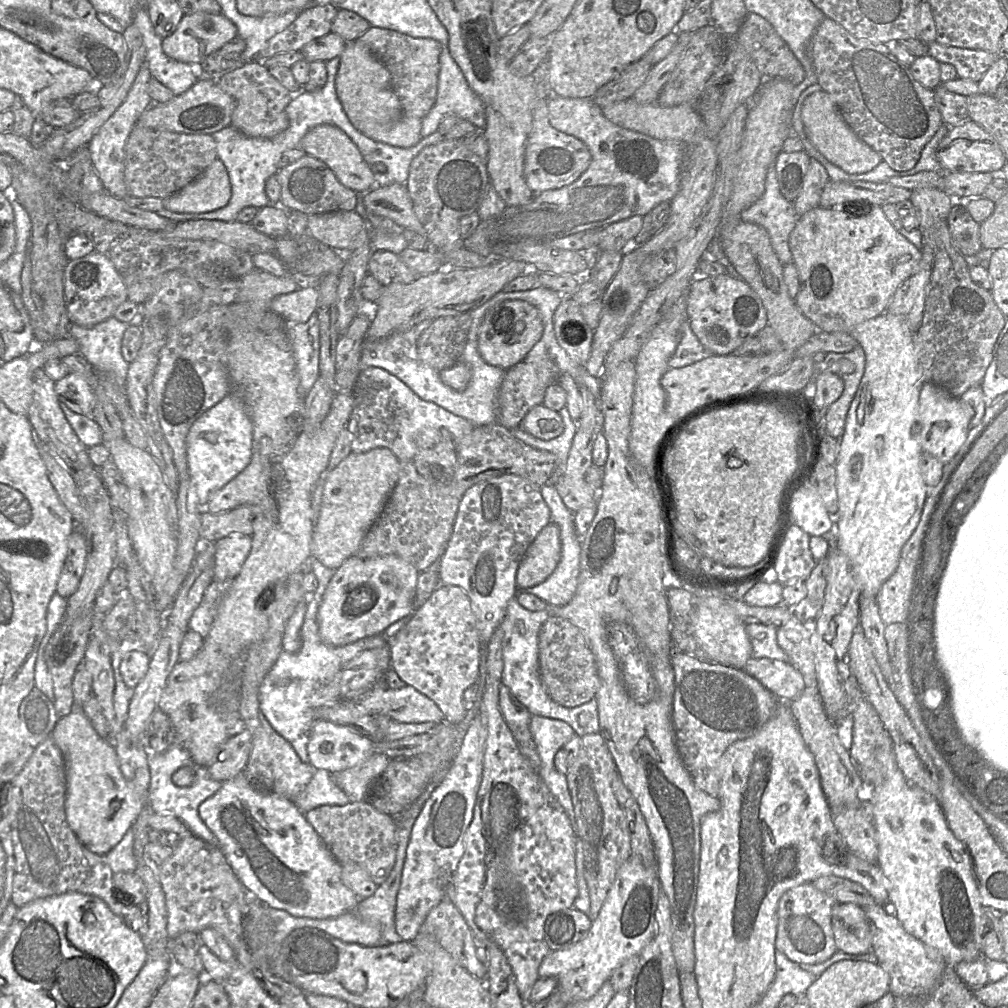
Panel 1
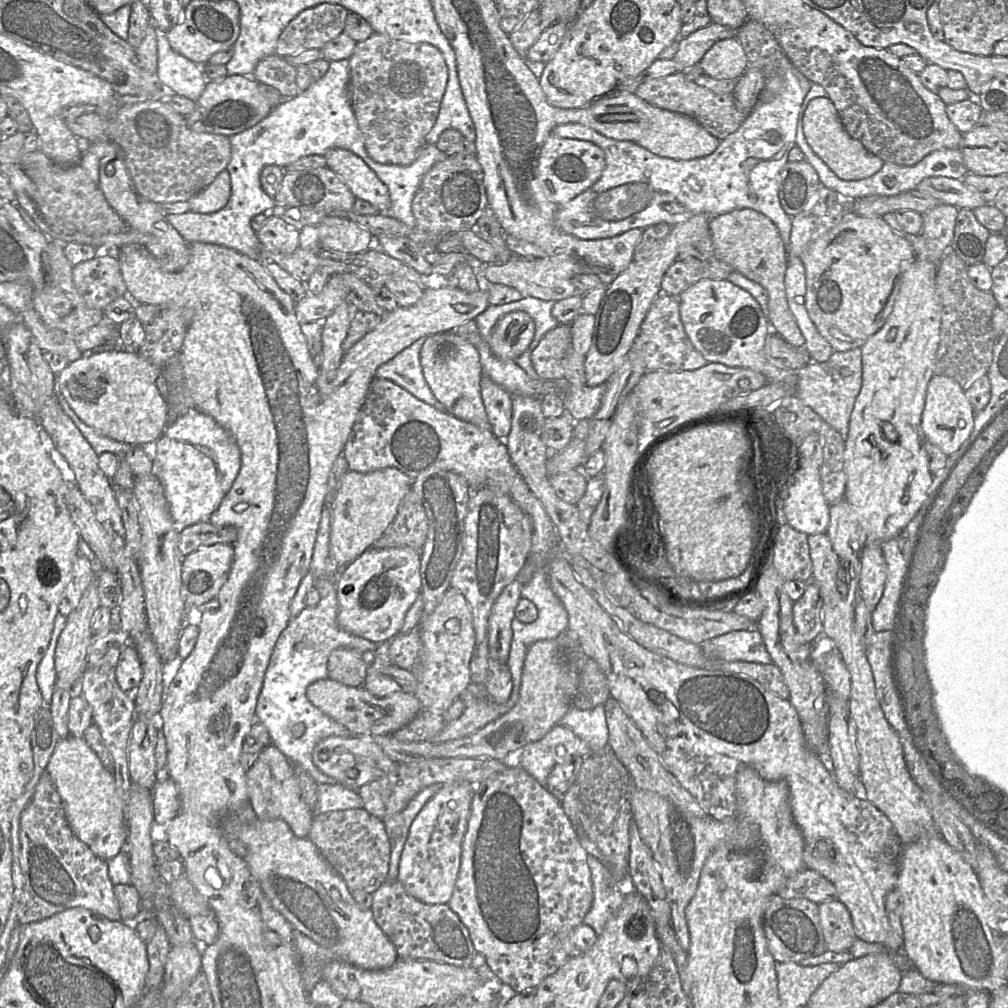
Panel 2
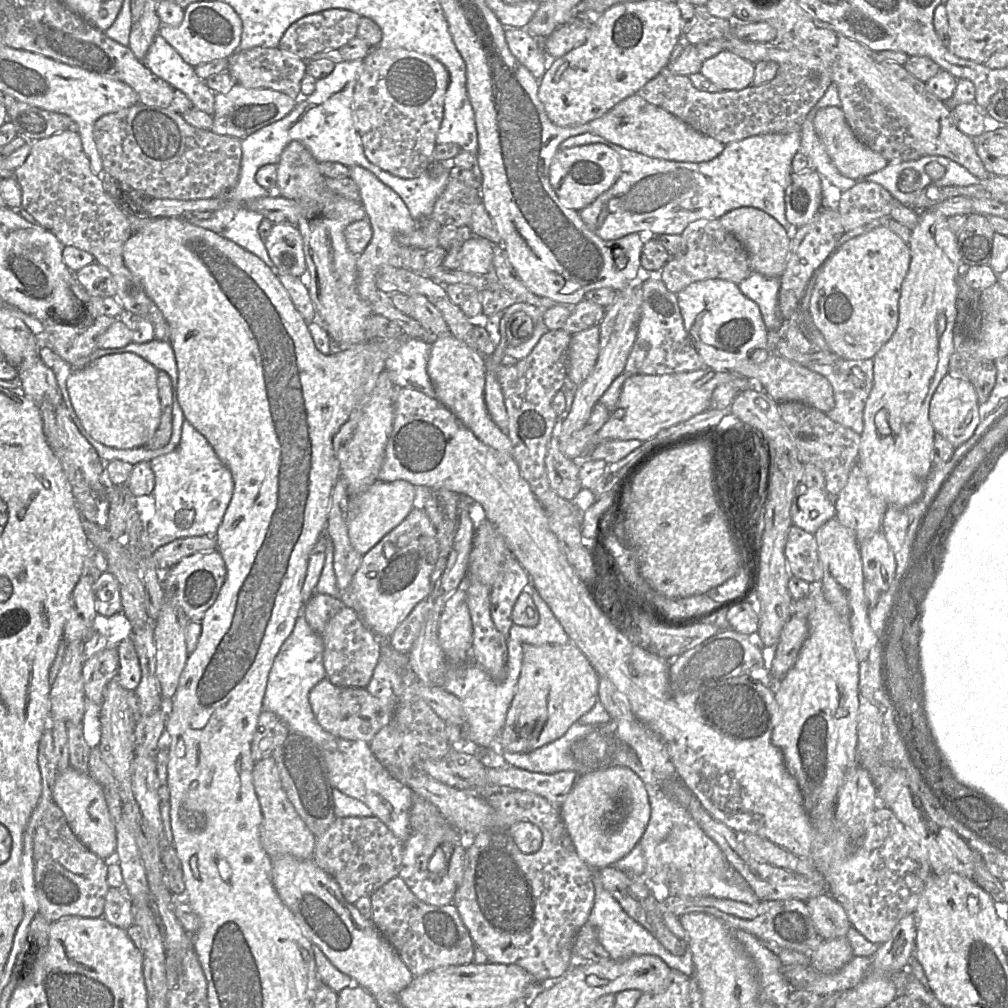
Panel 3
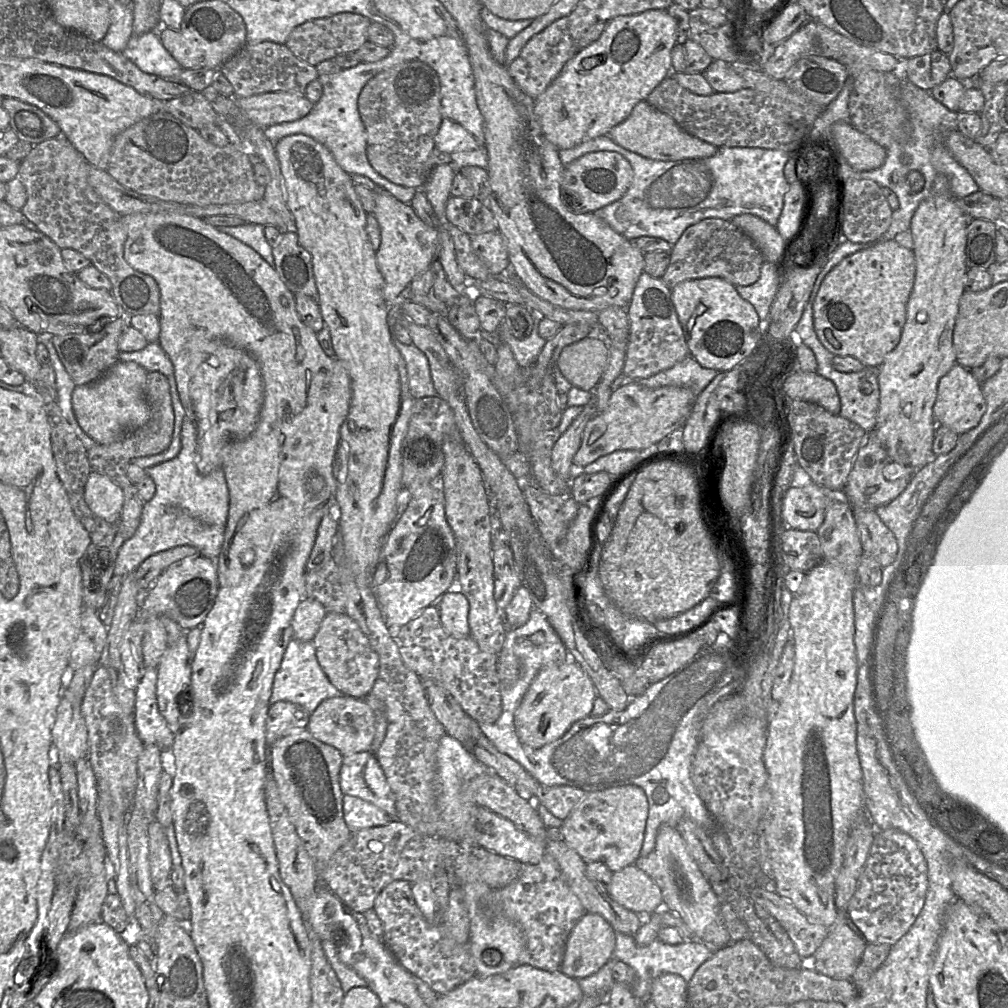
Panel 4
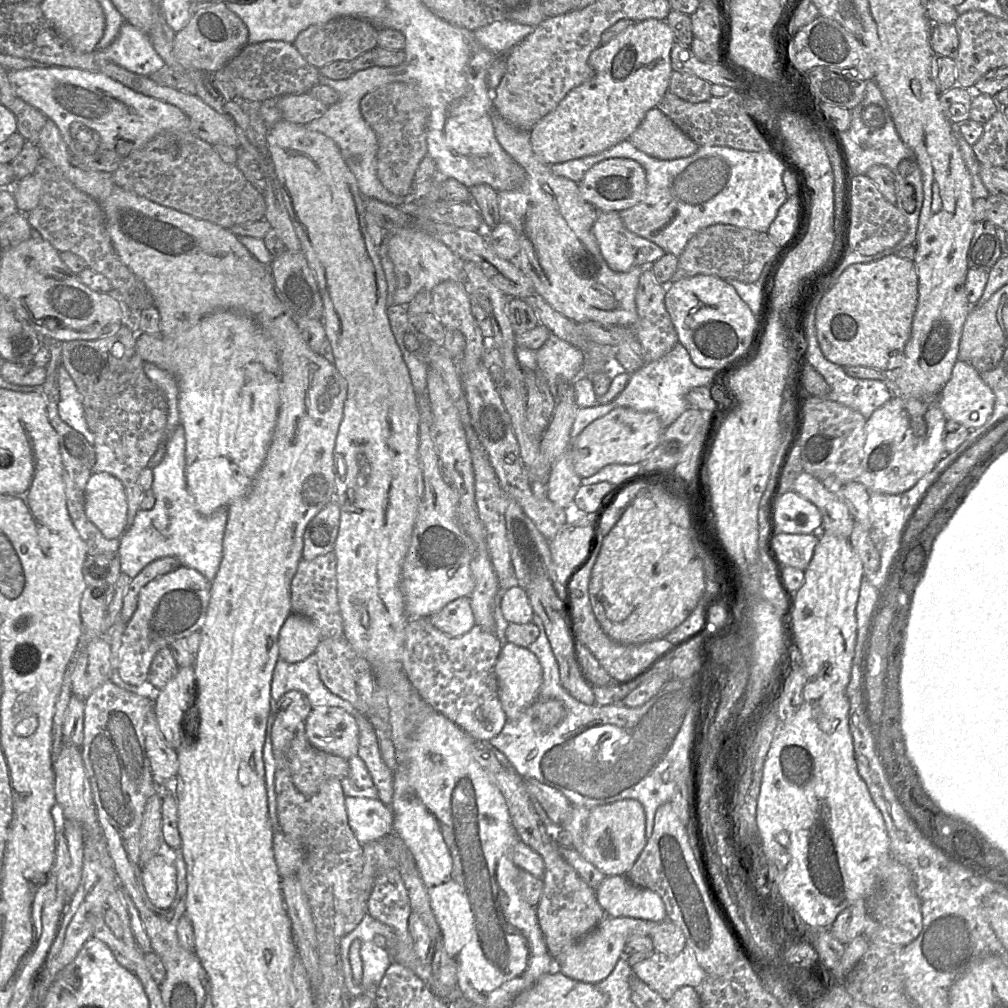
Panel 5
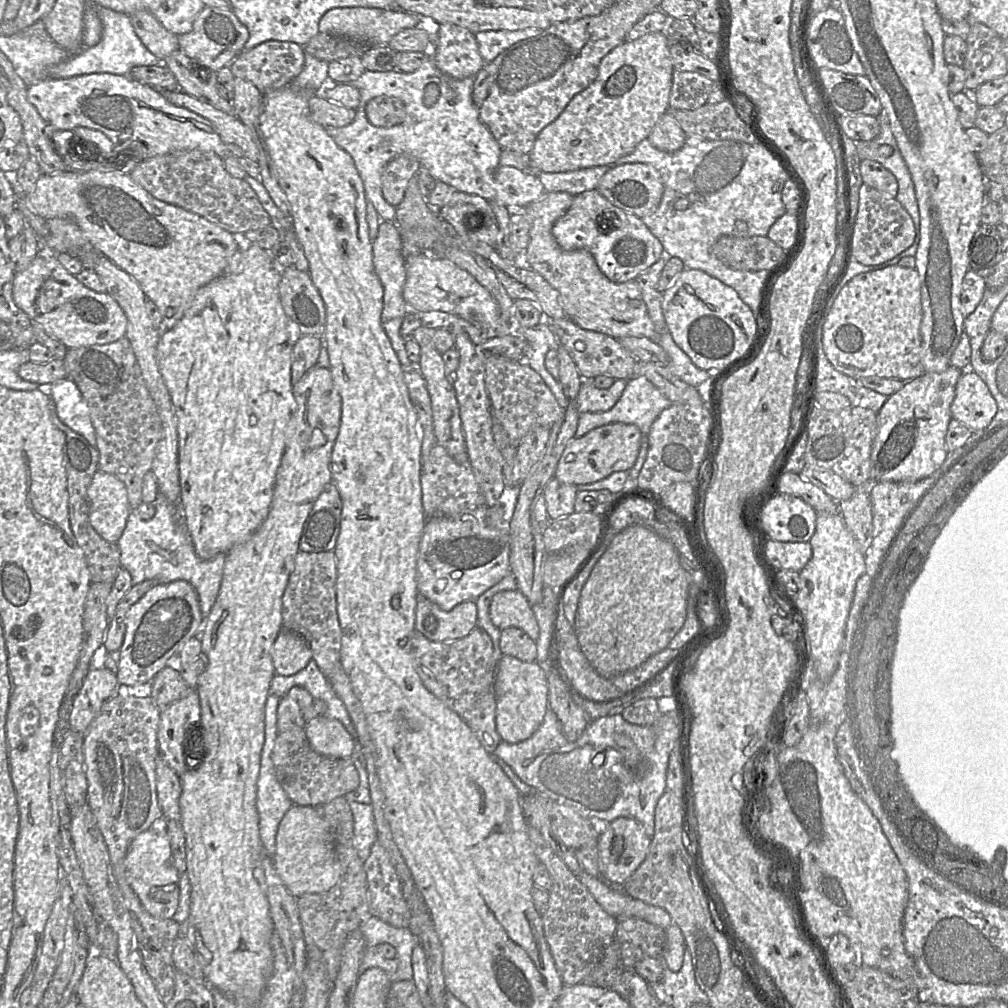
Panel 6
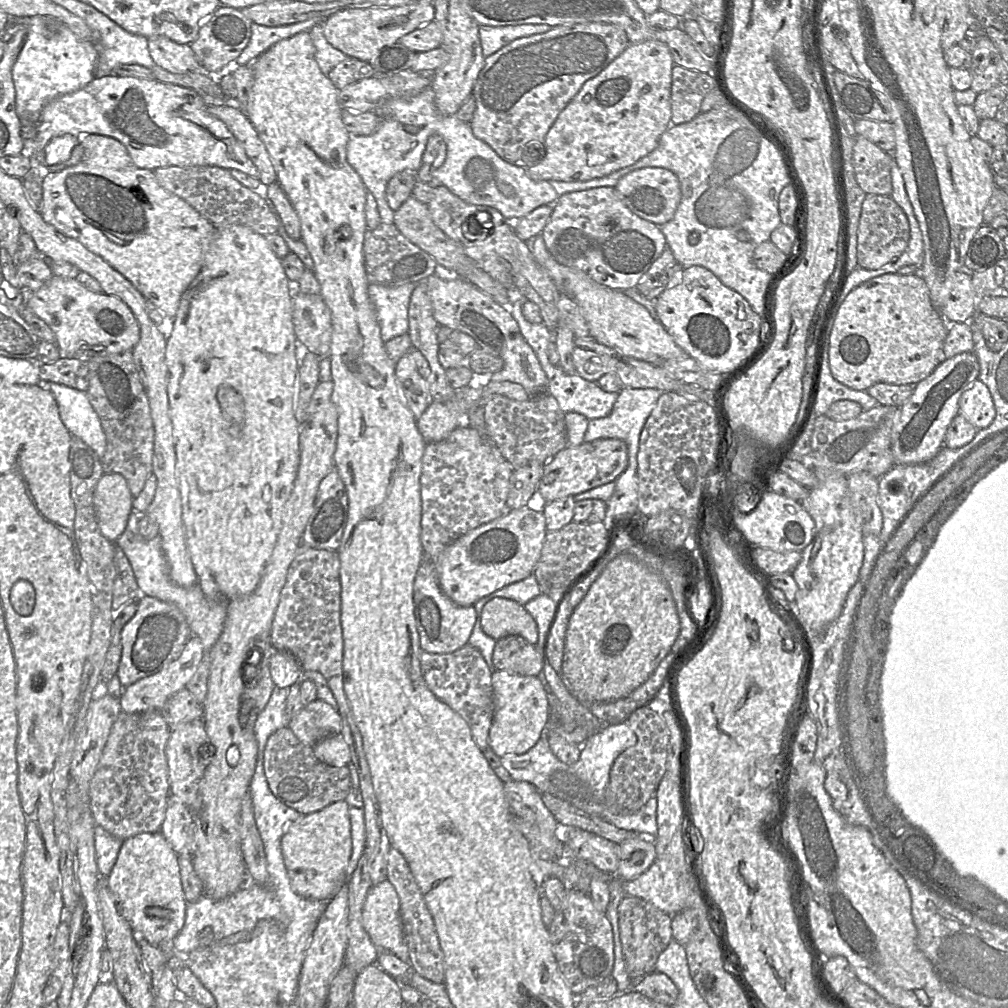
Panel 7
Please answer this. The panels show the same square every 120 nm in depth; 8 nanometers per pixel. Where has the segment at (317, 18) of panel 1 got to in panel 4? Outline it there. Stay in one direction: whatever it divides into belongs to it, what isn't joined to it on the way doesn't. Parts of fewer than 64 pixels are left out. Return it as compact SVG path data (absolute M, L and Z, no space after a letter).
M342 12L329 17L312 19L295 27L289 34L285 45L299 59L316 66L318 63L332 59L339 54L357 51L368 41L370 24L370 19L352 12Z

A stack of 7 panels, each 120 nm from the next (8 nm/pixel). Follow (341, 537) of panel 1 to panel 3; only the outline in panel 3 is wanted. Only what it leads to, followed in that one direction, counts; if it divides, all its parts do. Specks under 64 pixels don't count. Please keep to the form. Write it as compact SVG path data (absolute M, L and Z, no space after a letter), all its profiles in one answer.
M404 480L376 482L349 502L349 538L363 556L399 526L416 505L416 487Z

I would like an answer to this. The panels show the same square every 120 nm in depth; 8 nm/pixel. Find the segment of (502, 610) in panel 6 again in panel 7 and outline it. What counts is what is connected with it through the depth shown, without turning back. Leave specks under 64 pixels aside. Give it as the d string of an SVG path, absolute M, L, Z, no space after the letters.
M494 597L483 608L481 627L496 641L510 635L525 638L532 645L538 641L537 624L524 605L507 598Z

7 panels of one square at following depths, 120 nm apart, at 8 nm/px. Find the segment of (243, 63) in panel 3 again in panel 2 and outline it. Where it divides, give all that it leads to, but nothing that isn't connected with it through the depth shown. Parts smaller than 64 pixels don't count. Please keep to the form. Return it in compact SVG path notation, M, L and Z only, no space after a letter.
M273 54L258 62L252 78L277 89L283 99L289 99L296 97L300 92L296 84L296 74L295 66L283 57Z

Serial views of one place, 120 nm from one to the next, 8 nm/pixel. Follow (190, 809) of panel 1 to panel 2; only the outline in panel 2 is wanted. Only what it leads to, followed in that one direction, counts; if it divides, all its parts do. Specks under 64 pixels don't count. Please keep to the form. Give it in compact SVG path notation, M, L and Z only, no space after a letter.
M171 778L156 781L152 789L152 806L154 822L166 827L180 810L180 798L177 787Z

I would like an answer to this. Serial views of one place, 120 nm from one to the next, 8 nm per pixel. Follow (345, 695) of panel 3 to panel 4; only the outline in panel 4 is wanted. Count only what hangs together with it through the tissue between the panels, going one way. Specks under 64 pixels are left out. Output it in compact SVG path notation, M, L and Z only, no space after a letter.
M342 695L324 699L310 714L306 730L319 741L337 749L342 755L369 751L375 736L376 716L365 698Z

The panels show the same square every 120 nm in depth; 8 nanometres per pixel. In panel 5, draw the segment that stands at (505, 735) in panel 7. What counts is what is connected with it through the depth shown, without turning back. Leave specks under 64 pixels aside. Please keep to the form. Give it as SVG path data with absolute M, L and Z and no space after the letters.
M505 642L495 665L497 689L507 720L517 720L538 698L543 672L538 658L528 648Z

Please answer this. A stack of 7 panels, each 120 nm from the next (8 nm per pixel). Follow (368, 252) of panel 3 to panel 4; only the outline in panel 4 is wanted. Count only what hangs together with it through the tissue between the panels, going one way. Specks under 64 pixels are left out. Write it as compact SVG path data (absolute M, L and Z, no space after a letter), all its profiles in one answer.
M383 187L375 193L376 218L381 234L381 242L376 250L376 260L384 278L383 295L386 301L401 300L412 280L431 268L438 249L438 232L425 224L415 213L410 204L399 201Z

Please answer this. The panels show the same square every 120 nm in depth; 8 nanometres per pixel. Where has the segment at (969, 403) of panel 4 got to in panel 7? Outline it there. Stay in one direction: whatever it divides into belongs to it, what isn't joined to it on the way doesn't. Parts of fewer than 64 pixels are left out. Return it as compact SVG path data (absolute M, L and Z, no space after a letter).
M977 379L959 399L959 414L977 429L988 427L996 416L995 404L989 388Z

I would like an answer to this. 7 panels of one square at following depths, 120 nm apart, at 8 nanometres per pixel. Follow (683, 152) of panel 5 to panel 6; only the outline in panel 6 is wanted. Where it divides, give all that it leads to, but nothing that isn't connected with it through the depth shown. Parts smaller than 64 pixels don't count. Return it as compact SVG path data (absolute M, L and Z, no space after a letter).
M665 112L658 119L647 140L659 150L674 152L684 145L686 133L673 115Z

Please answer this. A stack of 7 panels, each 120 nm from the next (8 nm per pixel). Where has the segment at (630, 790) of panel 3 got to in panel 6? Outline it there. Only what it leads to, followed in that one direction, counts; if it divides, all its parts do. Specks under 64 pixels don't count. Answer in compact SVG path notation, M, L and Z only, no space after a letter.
M619 817L605 823L601 827L601 834L597 840L601 877L615 884L623 884L644 861L651 839L652 837L646 834L643 825L633 818Z

